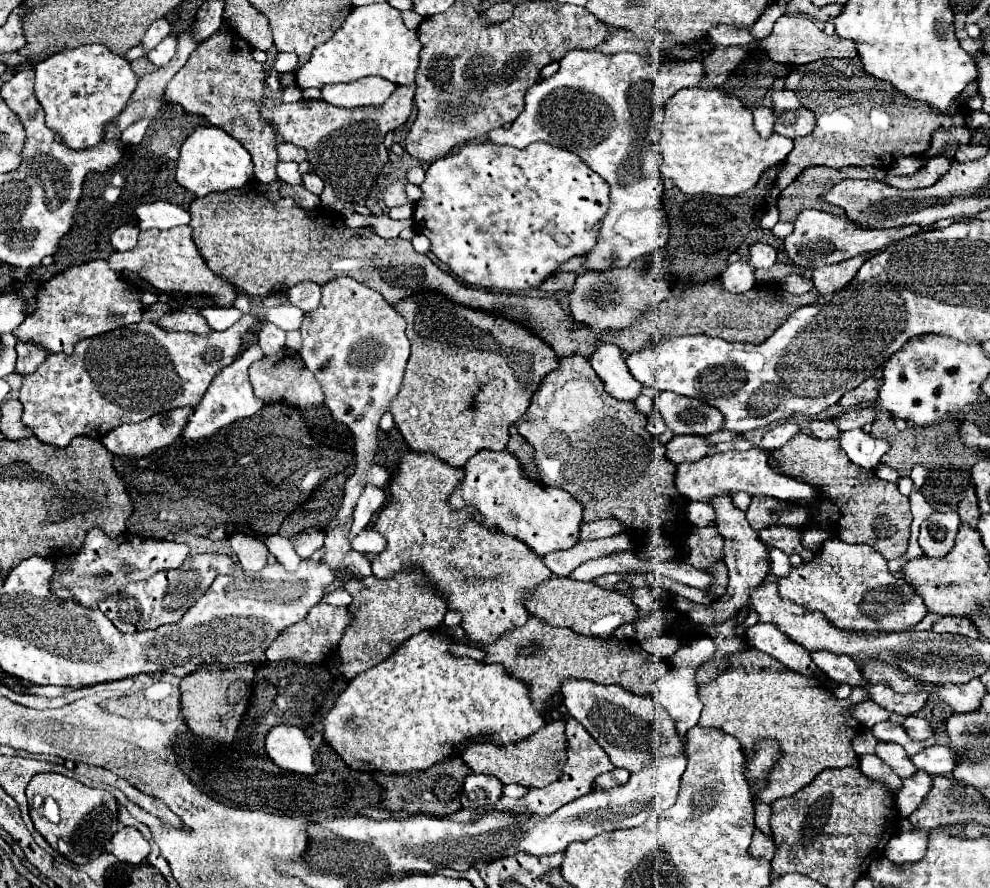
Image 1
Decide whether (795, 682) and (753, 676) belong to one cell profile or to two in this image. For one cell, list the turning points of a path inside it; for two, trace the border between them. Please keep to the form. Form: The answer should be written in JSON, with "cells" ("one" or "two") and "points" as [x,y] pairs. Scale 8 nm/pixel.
{"cells":"one","points":[[774,679]]}

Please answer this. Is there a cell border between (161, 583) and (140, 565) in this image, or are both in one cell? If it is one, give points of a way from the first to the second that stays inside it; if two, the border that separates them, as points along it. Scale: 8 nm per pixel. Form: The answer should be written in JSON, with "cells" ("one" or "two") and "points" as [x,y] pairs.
{"cells":"two","points":[[115,596],[120,594],[120,590],[129,586],[132,582],[146,581],[159,571],[182,567],[187,557],[190,556]]}

